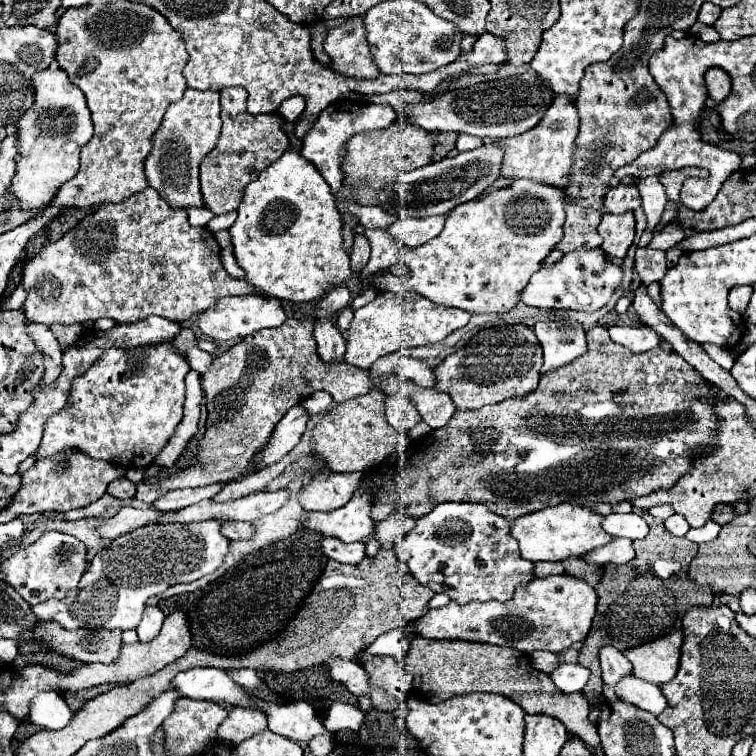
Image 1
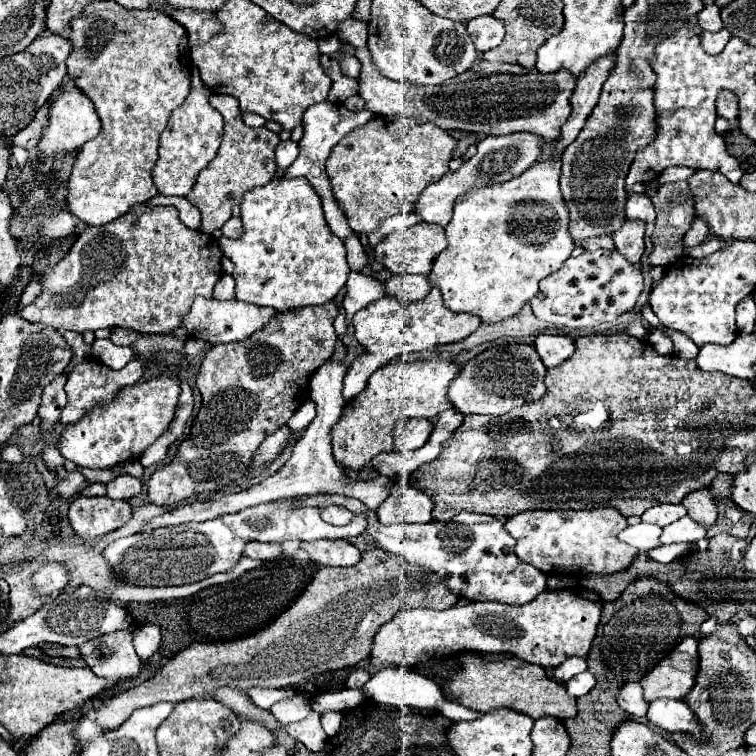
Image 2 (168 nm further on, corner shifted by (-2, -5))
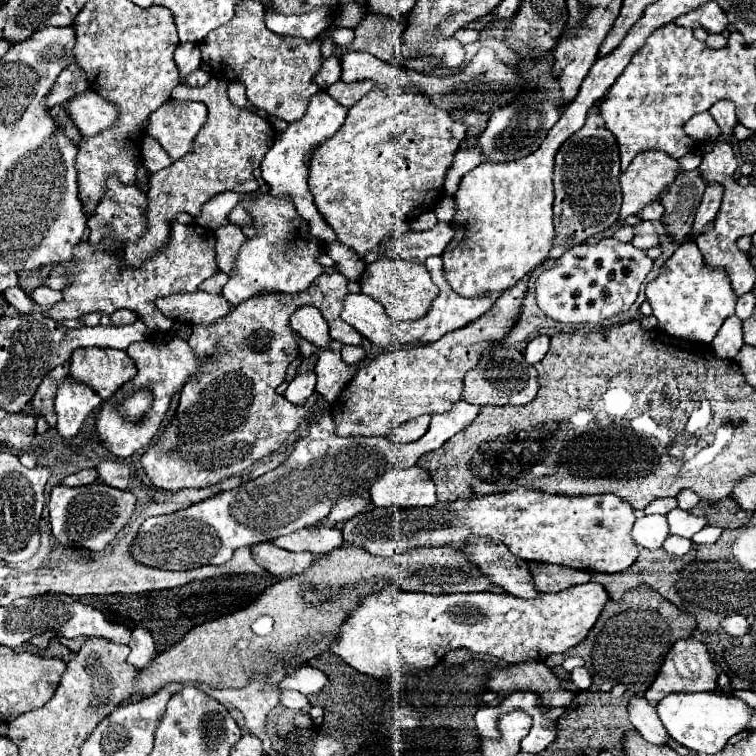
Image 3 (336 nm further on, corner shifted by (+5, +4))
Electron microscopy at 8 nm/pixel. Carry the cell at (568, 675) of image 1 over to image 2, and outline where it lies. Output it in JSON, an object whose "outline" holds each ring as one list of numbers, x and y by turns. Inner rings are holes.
{"outline":[[588,670,566,682,566,690,574,698,580,698,580,696,588,694,592,688,594,688,594,676]]}

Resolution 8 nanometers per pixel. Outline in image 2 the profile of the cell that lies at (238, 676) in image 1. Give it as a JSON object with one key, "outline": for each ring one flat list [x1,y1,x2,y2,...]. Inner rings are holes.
{"outline":[[250,688,246,690,250,700,258,706,258,708,264,708,264,710,270,710,276,702,280,700,288,700,288,698,294,698,296,692,294,690,268,690,268,688]]}

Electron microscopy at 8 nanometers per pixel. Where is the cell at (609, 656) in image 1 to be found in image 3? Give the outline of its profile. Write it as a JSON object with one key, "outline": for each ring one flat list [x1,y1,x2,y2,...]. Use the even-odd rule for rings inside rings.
{"outline":[[631,695,629,697,629,719,633,727,643,735,645,741,653,745,665,745,669,739,669,733,665,731,663,723,657,717,657,711,643,695]]}

